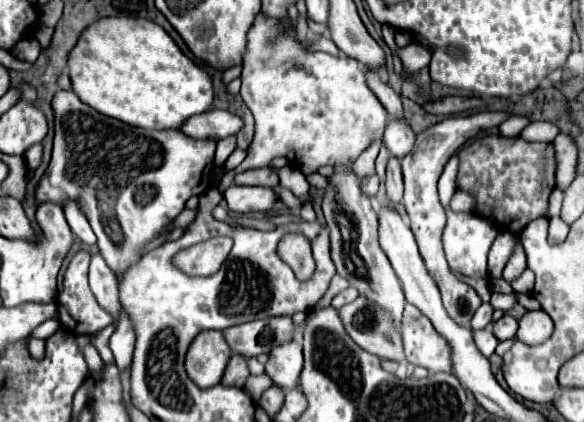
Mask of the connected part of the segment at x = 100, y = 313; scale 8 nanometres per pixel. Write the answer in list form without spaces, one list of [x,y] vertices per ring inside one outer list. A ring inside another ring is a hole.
[[[80,250],[74,254],[74,258],[70,260],[66,272],[64,272],[64,281],[62,291],[59,292],[56,302],[58,302],[58,318],[62,328],[66,328],[68,332],[82,336],[82,334],[96,334],[98,330],[102,330],[104,326],[114,324],[114,318],[110,318],[110,314],[106,310],[102,310],[98,306],[98,300],[94,298],[90,286],[88,286],[88,264],[90,264],[90,252],[88,250]],[[72,320],[78,326],[72,326]]]

